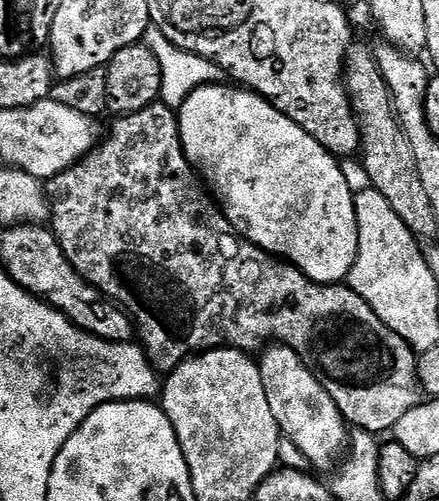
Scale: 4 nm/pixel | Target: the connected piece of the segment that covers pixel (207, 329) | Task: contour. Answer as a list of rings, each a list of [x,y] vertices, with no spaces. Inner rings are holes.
[[[161,100],[154,101],[140,111],[132,114],[122,114],[115,119],[116,123],[108,130],[108,135],[103,135],[102,141],[93,146],[75,166],[66,168],[58,176],[47,179],[46,193],[50,207],[50,229],[56,235],[62,252],[66,252],[66,260],[74,264],[74,268],[90,284],[94,284],[96,290],[101,290],[106,297],[114,302],[119,302],[124,310],[136,324],[139,345],[142,347],[153,366],[160,372],[171,372],[177,370],[183,362],[206,350],[219,350],[231,348],[245,352],[260,352],[269,344],[289,346],[310,368],[310,372],[330,392],[330,400],[339,408],[340,415],[349,427],[356,430],[364,430],[367,434],[377,436],[392,432],[398,420],[410,412],[422,402],[422,391],[416,381],[417,351],[413,350],[398,332],[386,328],[382,320],[346,284],[333,284],[330,282],[315,282],[310,280],[301,270],[292,265],[291,262],[283,261],[268,254],[262,248],[258,248],[252,242],[233,230],[228,223],[228,217],[220,209],[215,197],[206,189],[205,183],[201,181],[195,170],[188,162],[184,149],[180,143],[180,120],[175,109],[172,109]]]

